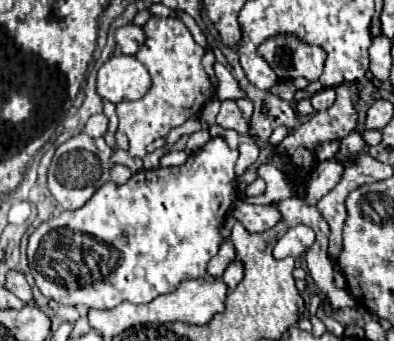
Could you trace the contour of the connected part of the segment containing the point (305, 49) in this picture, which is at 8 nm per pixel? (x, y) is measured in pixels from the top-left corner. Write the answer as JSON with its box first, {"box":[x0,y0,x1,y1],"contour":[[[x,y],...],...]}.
{"box":[258,34,326,80],"contour":[[[276,34],[258,46],[258,54],[268,62],[280,80],[318,80],[326,54],[320,46],[302,42],[294,34]]]}

